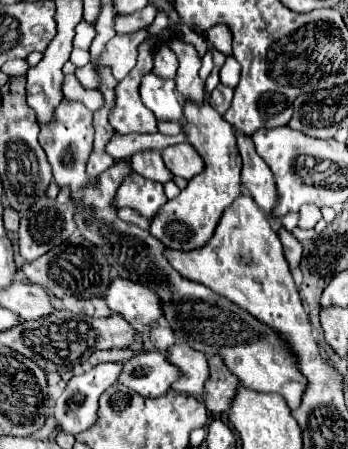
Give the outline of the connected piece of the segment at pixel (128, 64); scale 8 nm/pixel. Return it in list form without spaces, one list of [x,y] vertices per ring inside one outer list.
[[[147,30],[135,32],[131,36],[113,36],[103,54],[95,60],[97,66],[109,66],[115,72],[117,80],[123,80],[135,66],[137,62],[137,46],[143,42],[143,38],[147,36]]]

